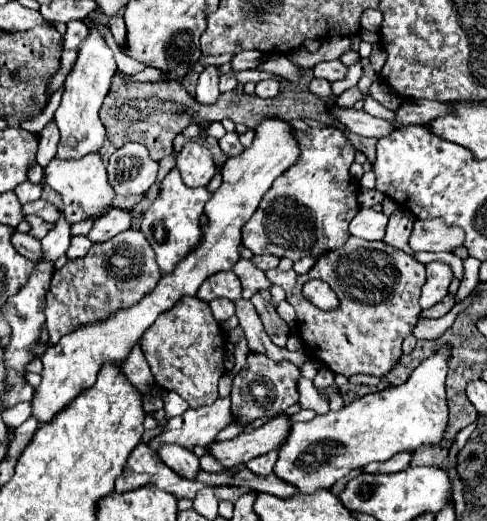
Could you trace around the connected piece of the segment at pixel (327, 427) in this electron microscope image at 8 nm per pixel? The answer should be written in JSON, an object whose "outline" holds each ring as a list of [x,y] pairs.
{"outline":[[[442,345],[412,371],[406,383],[364,395],[336,413],[330,411],[308,423],[294,423],[288,441],[278,451],[274,475],[296,483],[302,493],[316,493],[318,489],[330,489],[350,471],[372,461],[388,461],[402,451],[414,453],[420,447],[440,447],[446,439],[450,413],[446,403],[450,355],[450,347]]]}

